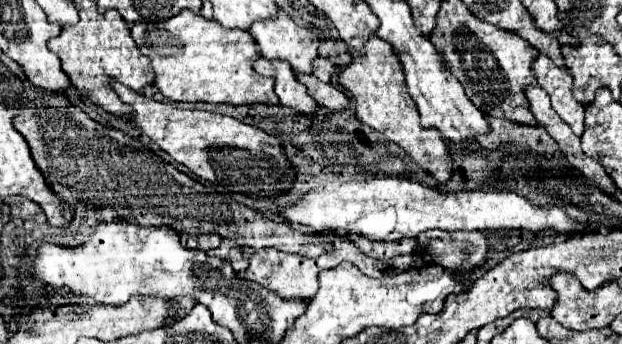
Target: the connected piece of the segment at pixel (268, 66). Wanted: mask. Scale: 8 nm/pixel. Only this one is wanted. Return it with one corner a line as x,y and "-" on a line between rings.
259,56
253,62
253,68
263,76
275,78
275,94
279,96
281,104
293,108
297,114
313,114
317,110
315,100
307,94
307,88
297,82
287,60
269,60

